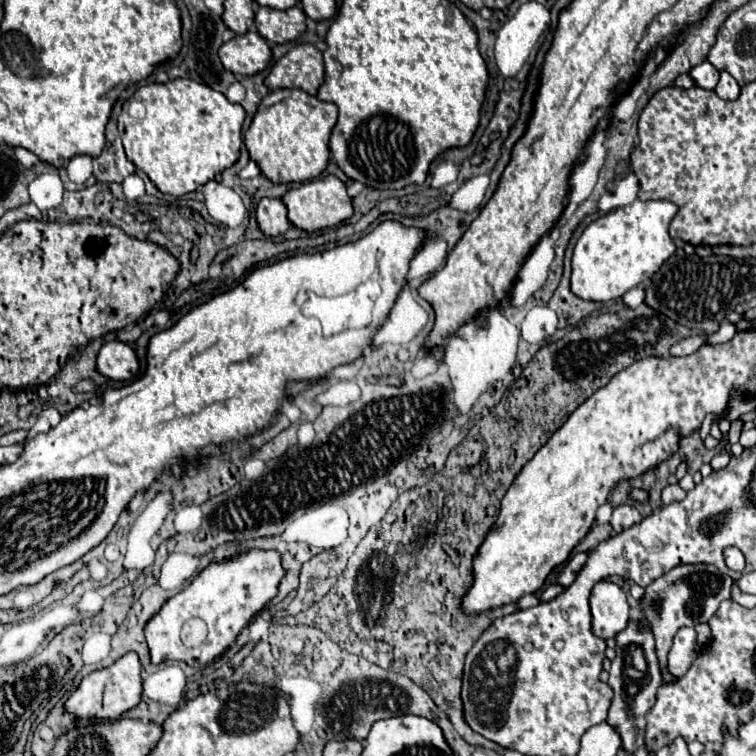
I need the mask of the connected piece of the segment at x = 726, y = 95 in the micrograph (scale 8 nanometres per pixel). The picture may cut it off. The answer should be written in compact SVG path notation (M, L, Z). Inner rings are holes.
M721 72L721 78L719 78L719 84L715 86L715 92L723 100L737 100L741 86L737 84L737 80L729 72Z

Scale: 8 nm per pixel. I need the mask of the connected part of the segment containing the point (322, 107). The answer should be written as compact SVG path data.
M273 90L269 92L257 114L245 132L245 146L251 160L255 160L261 172L277 182L305 182L319 176L329 162L329 136L337 124L337 108L331 102L323 102L303 90Z

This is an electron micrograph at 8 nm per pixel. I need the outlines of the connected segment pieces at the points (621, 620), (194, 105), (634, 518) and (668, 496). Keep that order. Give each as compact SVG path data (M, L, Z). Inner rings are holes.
M601 580L593 586L591 596L591 614L593 614L593 634L607 640L621 632L629 622L629 604L625 592L609 582Z
M175 78L167 84L145 84L125 102L118 118L118 131L123 138L127 158L143 170L149 180L163 192L183 196L213 180L225 168L239 160L243 145L242 126L245 110L241 104L229 102L221 92L215 92L207 84L199 84L189 78Z
M617 506L613 510L613 518L611 518L611 526L613 530L619 534L627 528L631 528L633 524L637 524L639 520L643 520L643 516L639 514L639 510L635 506Z
M673 484L673 486L667 486L663 490L663 504L671 504L675 500L683 500L685 498L685 490L679 486L679 484Z

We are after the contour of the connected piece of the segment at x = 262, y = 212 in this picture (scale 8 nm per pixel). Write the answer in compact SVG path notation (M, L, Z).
M263 198L257 204L257 222L267 236L279 236L291 226L287 206L279 198Z

